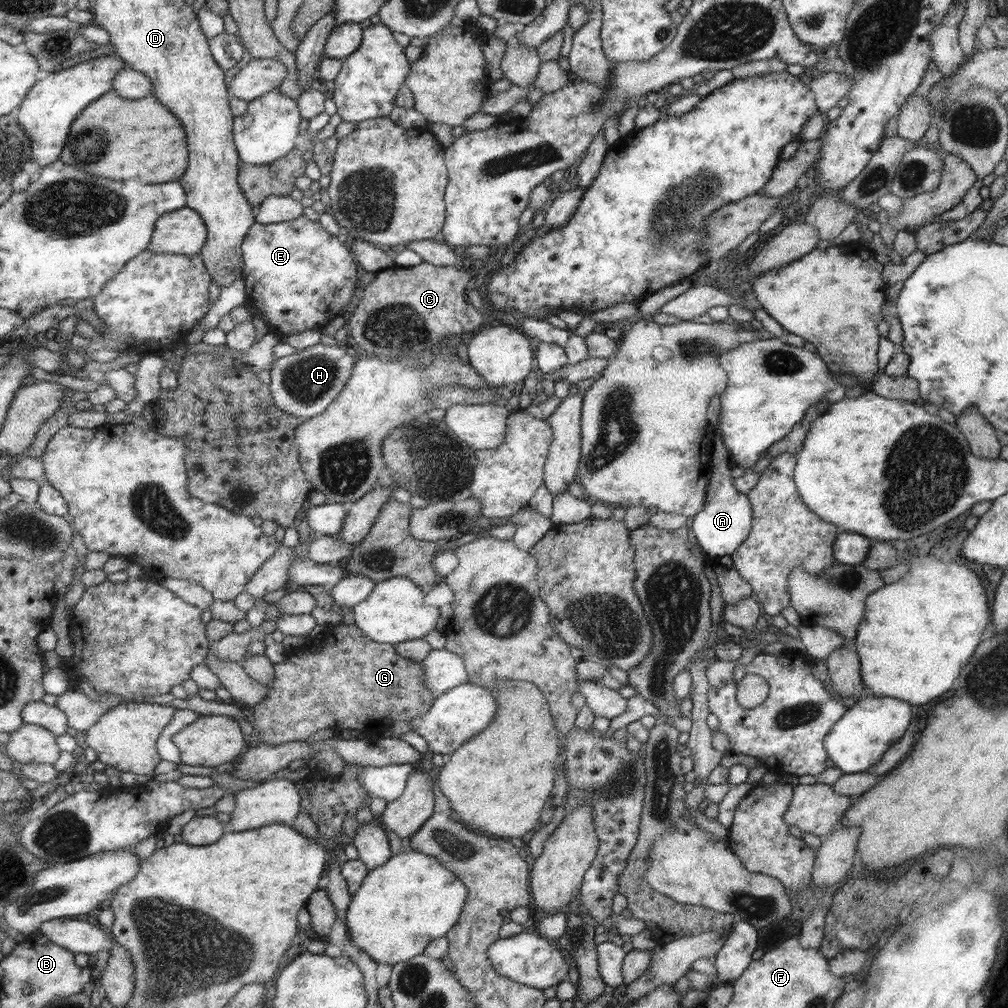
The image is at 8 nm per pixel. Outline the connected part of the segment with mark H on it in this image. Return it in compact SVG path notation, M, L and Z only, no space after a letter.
M321 343L274 360L269 386L276 406L280 411L302 420L319 417L346 388L355 370L355 361L347 346Z

